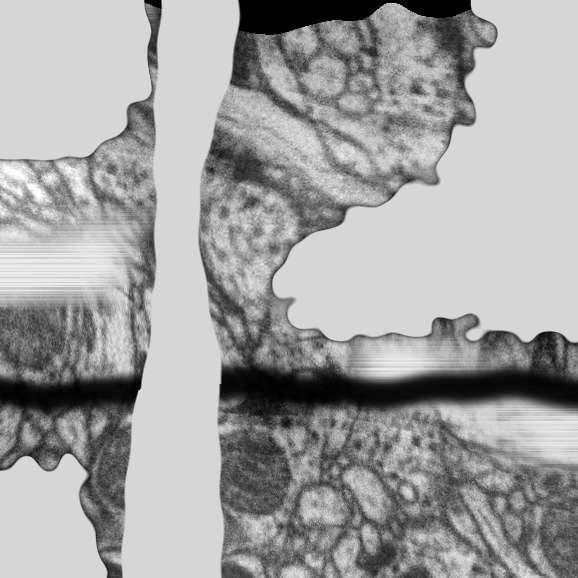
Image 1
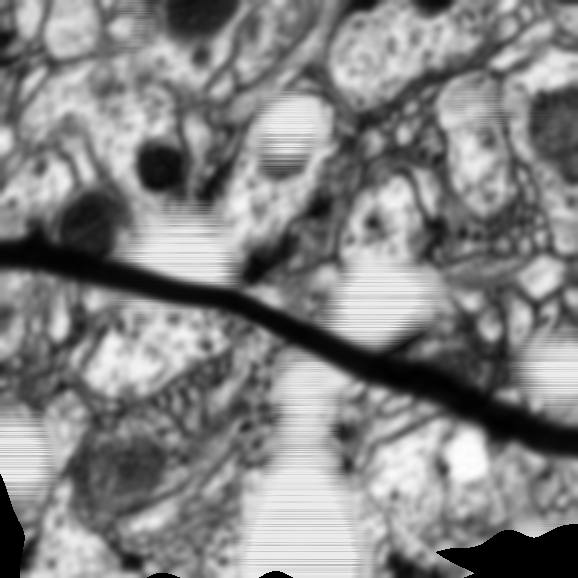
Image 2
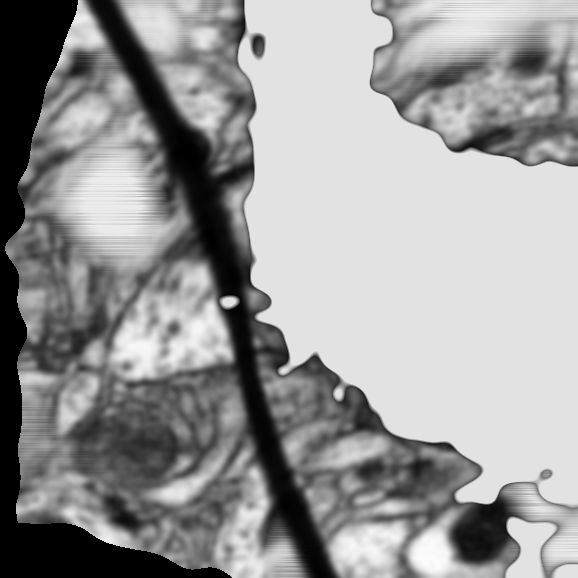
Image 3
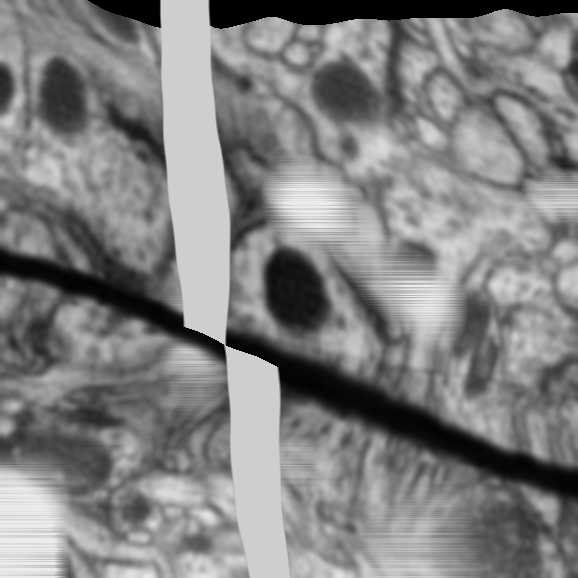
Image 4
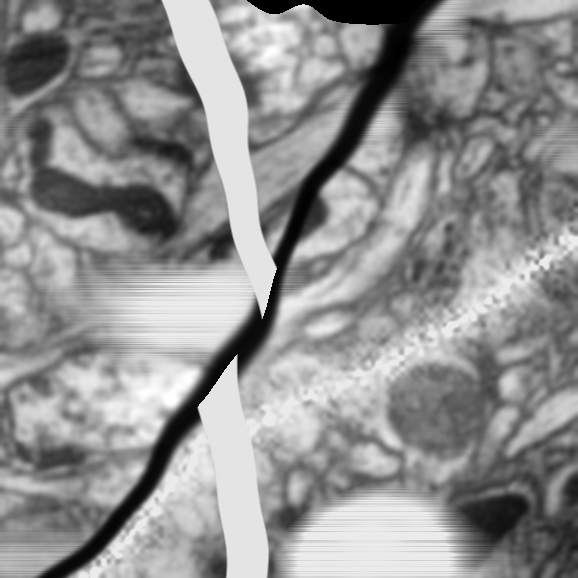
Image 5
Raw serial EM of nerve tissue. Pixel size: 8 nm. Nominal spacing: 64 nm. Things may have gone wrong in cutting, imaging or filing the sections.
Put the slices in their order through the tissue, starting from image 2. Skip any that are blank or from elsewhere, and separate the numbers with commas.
2, 4, 3, 1, 5

